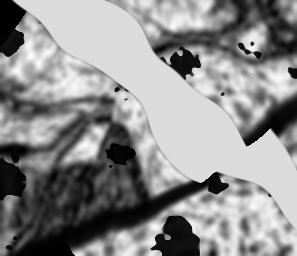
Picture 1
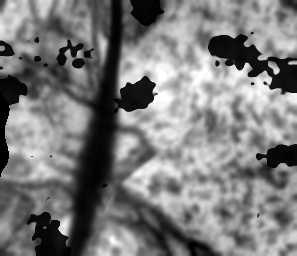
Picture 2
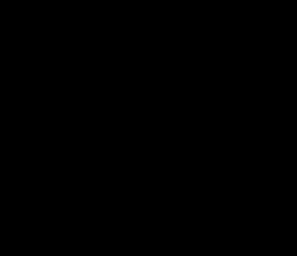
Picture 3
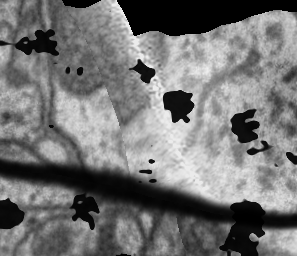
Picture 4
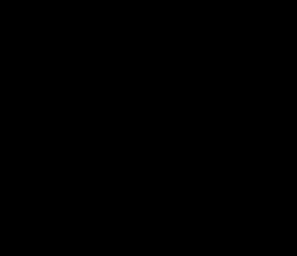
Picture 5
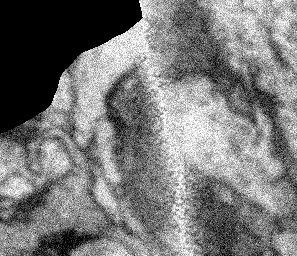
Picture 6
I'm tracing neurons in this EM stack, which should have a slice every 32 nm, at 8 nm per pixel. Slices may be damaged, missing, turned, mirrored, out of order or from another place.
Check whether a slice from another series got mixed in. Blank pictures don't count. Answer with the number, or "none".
6

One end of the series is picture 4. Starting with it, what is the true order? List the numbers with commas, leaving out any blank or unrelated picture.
4, 1, 2

